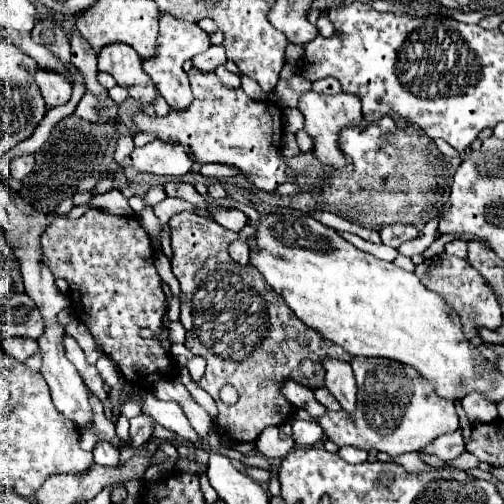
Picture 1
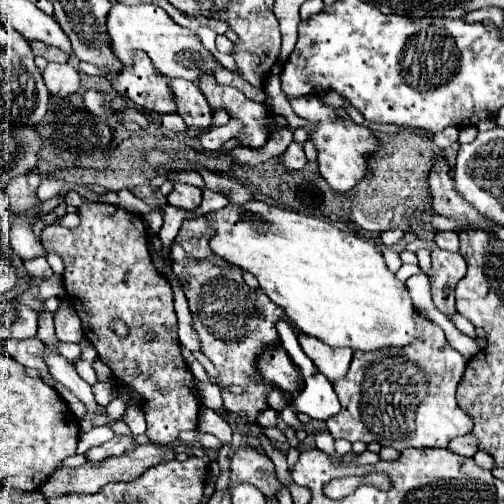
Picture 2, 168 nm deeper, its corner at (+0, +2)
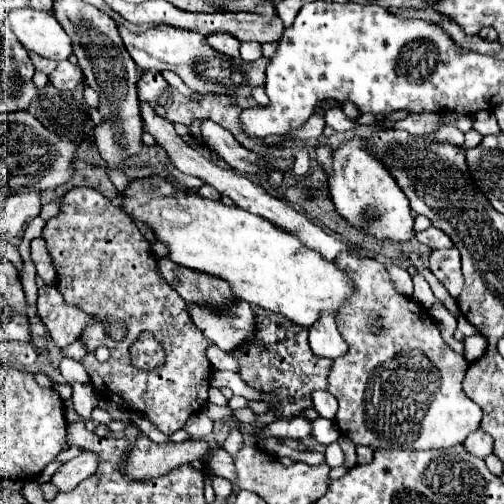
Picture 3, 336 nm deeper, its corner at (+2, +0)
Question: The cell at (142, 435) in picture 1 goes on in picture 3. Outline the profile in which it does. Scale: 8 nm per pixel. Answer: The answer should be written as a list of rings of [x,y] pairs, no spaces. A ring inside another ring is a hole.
[[[83,452],[79,454],[77,458],[65,462],[55,474],[53,474],[53,484],[61,490],[61,492],[69,492],[73,490],[79,482],[83,482],[85,478],[93,476],[97,472],[97,464],[99,464],[99,458],[97,454],[93,452]]]

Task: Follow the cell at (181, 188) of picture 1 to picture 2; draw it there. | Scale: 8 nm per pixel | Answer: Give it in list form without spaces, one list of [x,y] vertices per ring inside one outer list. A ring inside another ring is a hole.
[[[175,182],[175,190],[167,196],[167,202],[183,210],[195,210],[201,204],[202,194],[203,190],[200,188]]]

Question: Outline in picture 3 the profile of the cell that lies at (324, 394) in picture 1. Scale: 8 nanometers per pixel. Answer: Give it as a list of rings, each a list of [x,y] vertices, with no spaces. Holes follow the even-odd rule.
[[[315,390],[311,394],[313,398],[313,408],[317,410],[317,414],[321,418],[327,418],[327,420],[335,420],[335,414],[337,414],[337,398],[325,390]]]

